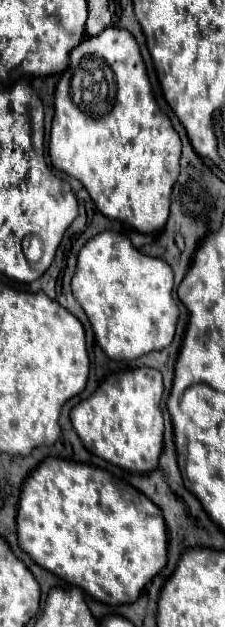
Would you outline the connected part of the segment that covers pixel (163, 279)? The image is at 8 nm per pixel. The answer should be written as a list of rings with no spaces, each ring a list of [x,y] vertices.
[[[101,232],[91,238],[79,252],[71,288],[89,316],[97,344],[111,360],[135,360],[173,342],[179,320],[173,300],[173,270],[161,258],[135,250],[127,236]]]

